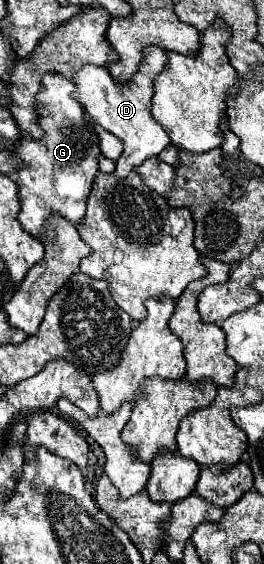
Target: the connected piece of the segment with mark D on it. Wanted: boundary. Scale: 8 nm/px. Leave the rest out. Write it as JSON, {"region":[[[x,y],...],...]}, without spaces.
{"region":[[[145,47],[139,71],[133,75],[133,79],[129,83],[115,81],[109,75],[109,71],[105,67],[99,67],[99,65],[83,65],[73,75],[73,83],[75,83],[75,95],[73,97],[79,99],[83,109],[103,129],[107,129],[109,133],[113,133],[115,137],[119,137],[123,141],[123,153],[115,161],[117,163],[115,175],[119,175],[119,177],[127,177],[135,165],[143,163],[149,157],[159,155],[171,143],[171,139],[167,139],[167,135],[163,133],[163,129],[159,127],[159,123],[151,115],[153,79],[155,79],[155,75],[159,75],[159,71],[163,71],[165,63],[167,63],[167,57],[165,57],[163,49]]]}

